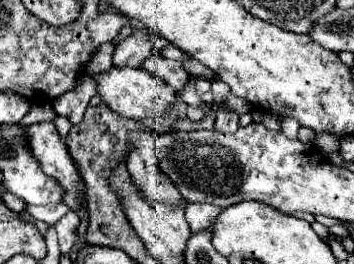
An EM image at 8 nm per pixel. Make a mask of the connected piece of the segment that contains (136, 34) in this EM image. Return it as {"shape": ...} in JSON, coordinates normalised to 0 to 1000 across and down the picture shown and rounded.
{"shape":[[[421,106],[376,114],[376,129],[364,144],[336,159],[319,197],[319,250],[325,258],[347,258],[347,250],[393,258],[398,235],[432,205],[421,129],[427,129]]]}

